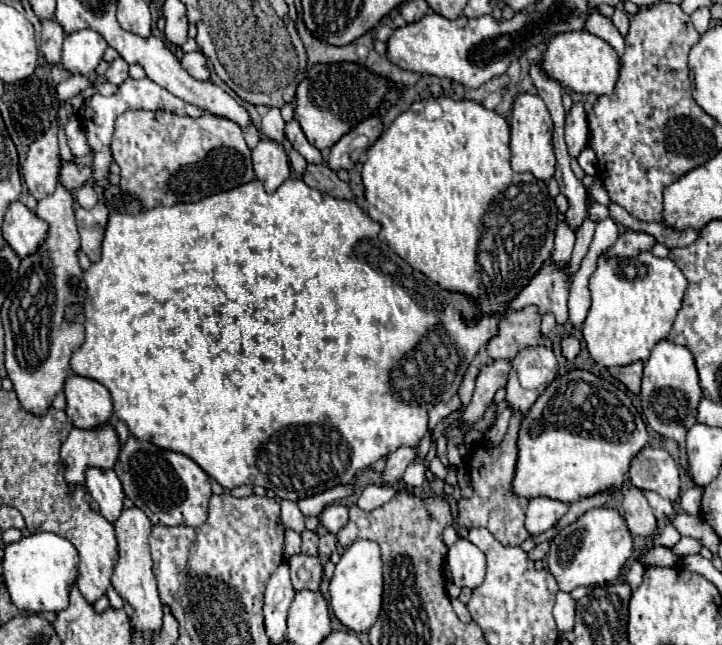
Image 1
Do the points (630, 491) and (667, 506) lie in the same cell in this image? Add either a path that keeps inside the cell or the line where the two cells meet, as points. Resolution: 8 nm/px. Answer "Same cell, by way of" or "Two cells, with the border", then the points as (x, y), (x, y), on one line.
Two cells, with the border (643, 490), (643, 495), (645, 495), (645, 497), (647, 498), (648, 504), (651, 506), (653, 515), (655, 515), (655, 517), (657, 518), (659, 529)

